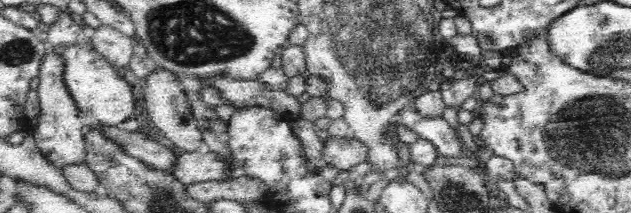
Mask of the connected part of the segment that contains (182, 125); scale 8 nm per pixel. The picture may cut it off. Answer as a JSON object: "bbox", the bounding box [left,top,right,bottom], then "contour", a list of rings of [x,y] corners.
{"bbox":[141,69,202,152],"contour":[[[156,69],[146,76],[146,80],[141,83],[141,88],[144,94],[141,113],[152,120],[153,127],[176,146],[184,149],[184,152],[196,151],[202,142],[202,132],[192,113],[189,92],[182,88],[182,82],[178,80],[178,76],[170,70]]]}

